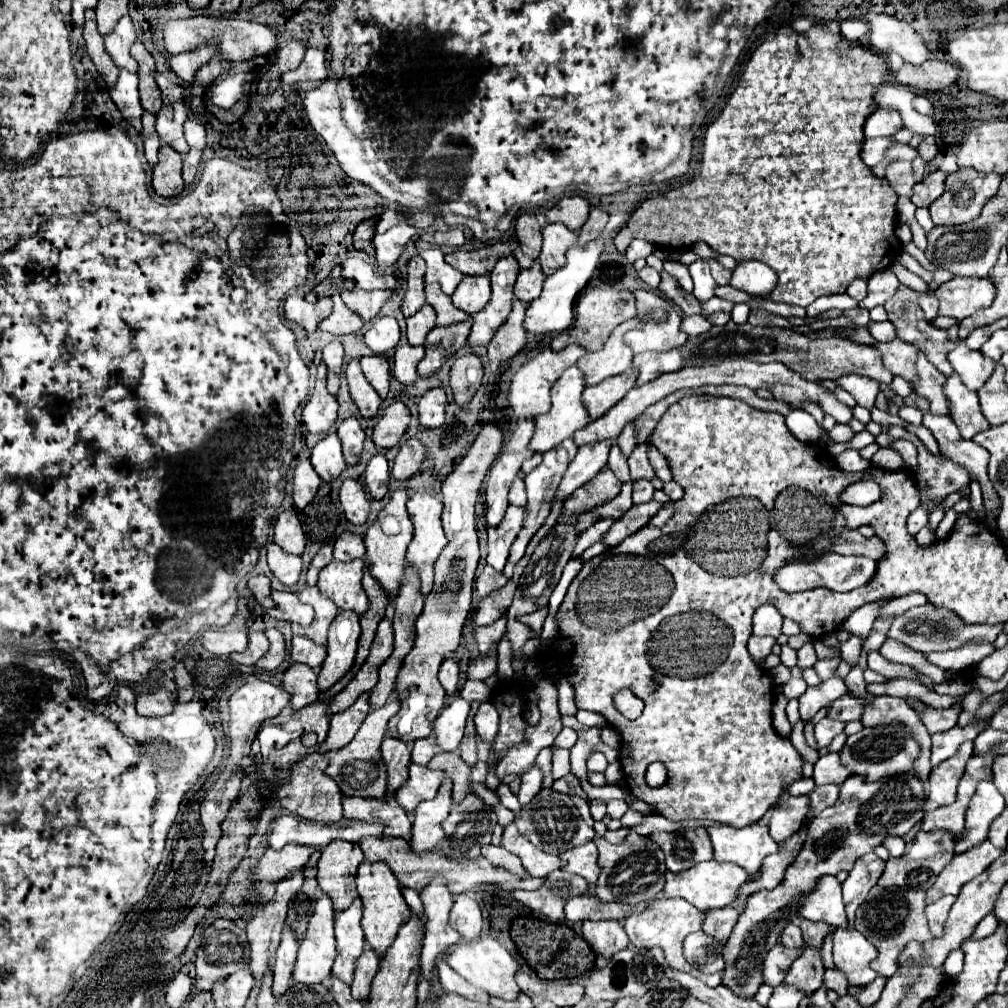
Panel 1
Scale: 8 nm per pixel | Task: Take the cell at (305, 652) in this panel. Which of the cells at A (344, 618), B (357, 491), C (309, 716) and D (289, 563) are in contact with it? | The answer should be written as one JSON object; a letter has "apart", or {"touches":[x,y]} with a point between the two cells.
{"A":{"touches":[324,659]},"B":"apart","C":"apart","D":"apart"}

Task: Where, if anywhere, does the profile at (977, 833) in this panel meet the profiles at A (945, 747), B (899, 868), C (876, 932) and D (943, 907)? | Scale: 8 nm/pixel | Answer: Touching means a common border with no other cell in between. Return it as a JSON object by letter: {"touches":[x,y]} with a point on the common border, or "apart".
{"A":"apart","B":{"touches":[954,845]},"C":"apart","D":"apart"}

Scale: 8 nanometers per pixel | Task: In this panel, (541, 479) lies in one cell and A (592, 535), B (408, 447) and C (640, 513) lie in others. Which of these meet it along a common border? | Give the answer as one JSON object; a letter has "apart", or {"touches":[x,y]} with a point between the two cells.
{"A":"apart","B":"apart","C":"apart"}

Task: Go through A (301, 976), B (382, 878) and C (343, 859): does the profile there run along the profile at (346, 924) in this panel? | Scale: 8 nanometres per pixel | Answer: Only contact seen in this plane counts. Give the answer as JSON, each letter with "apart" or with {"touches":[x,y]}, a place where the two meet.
{"A":{"touches":[335,944]},"B":{"touches":[360,920]},"C":{"touches":[348,907]}}

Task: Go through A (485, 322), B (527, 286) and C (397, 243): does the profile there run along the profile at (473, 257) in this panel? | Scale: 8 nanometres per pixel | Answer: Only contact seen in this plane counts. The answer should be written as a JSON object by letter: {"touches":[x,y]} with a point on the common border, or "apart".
{"A":{"touches":[495,264]},"B":"apart","C":"apart"}

